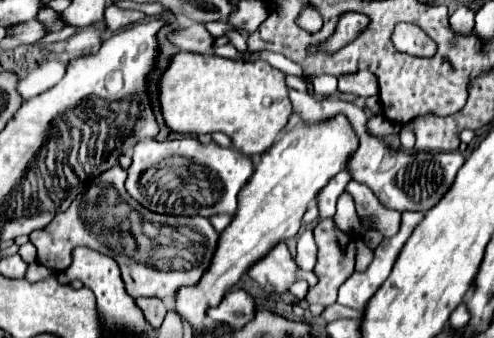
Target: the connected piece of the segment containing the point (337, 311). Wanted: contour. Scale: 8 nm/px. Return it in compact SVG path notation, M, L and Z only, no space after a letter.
M335 303L326 307L321 316L331 321L335 318L357 318L357 320L361 320L361 318L363 318L363 310L359 312L359 310L353 310Z

